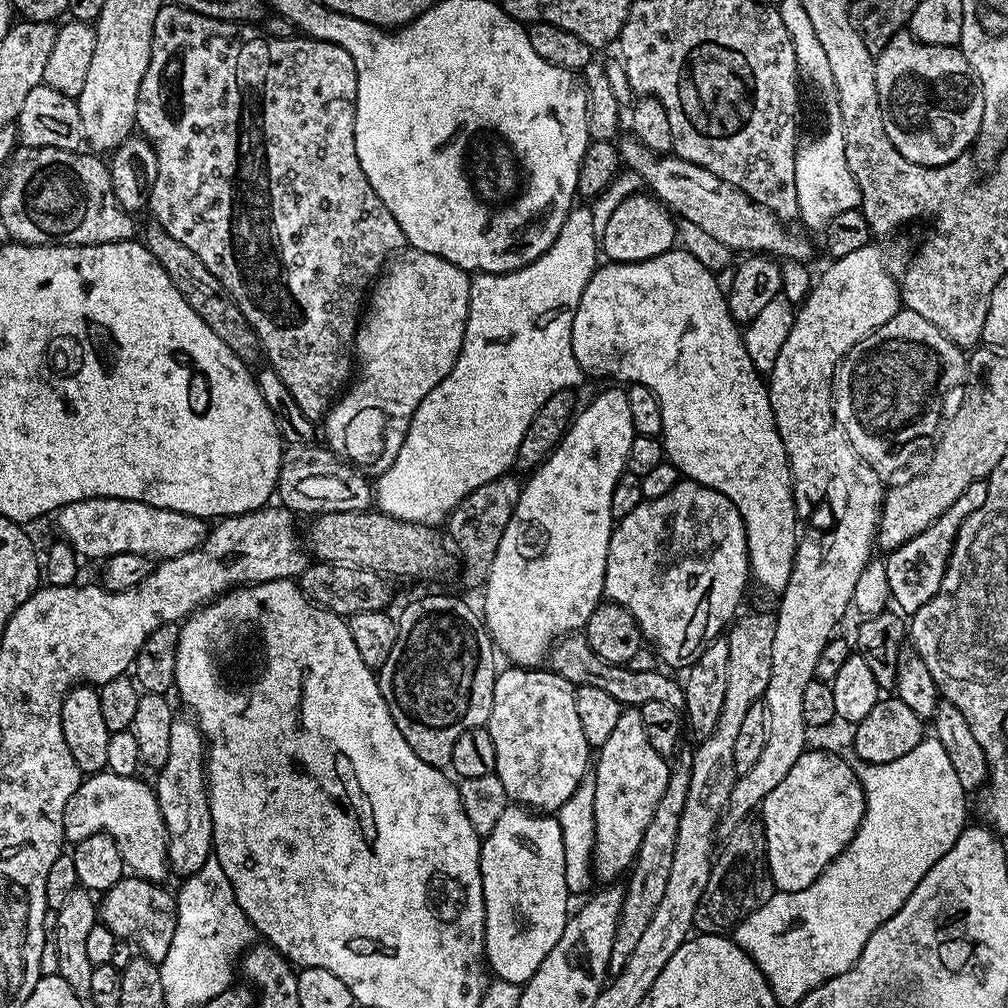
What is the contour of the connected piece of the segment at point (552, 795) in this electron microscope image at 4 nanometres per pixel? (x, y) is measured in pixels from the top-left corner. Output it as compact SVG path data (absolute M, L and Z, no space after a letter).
M515 666L505 669L494 682L494 702L486 725L490 738L494 738L495 774L506 786L509 801L540 814L556 814L590 772L590 749L574 707L576 688L551 670Z

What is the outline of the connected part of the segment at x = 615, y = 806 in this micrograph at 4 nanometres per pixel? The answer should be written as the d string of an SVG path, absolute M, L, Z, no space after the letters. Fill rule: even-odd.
M624 708L621 711L610 739L603 744L594 756L594 826L596 841L593 844L592 866L597 877L604 882L616 882L632 867L638 850L642 846L642 834L646 834L646 826L650 826L650 818L654 818L654 810L666 790L669 761L654 746L650 746L650 737L646 734L646 722L642 722L642 714L638 708Z

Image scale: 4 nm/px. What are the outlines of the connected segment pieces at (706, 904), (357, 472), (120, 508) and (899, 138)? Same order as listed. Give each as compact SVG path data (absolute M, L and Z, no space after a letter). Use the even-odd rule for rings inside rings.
M759 818L743 820L730 835L723 837L718 851L715 853L710 870L710 878L706 882L706 890L702 890L702 898L698 902L698 910L694 914L694 928L700 934L724 934L735 929L754 910L758 910L772 897L774 888L768 874L768 847L764 833L764 821Z
M319 443L288 444L284 449L284 457L276 474L275 495L280 496L279 503L289 508L294 514L300 512L367 512L374 504L374 484L367 480L365 473L355 464L349 464L347 460L337 456L331 448L321 446Z
M99 496L76 500L55 513L63 543L76 551L77 557L103 561L114 554L142 554L153 558L181 556L193 552L209 534L210 524L203 516L191 516L165 508L155 508L133 500Z
M905 30L890 38L875 62L880 121L902 158L937 168L975 145L984 113L982 86L959 47L921 44Z

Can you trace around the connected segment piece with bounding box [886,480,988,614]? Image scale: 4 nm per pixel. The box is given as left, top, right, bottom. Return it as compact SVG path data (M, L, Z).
M979 480L966 486L966 490L962 490L962 495L954 501L954 506L946 510L946 514L930 522L930 526L926 526L922 534L910 538L910 542L887 553L886 576L890 578L892 600L901 613L917 612L922 606L926 606L926 602L930 602L930 598L934 598L934 594L938 594L938 586L946 574L948 559L958 538L958 530L962 522L966 522L966 518L970 518L970 514L974 514L974 510L978 510L982 502L986 502L987 489L987 480Z

